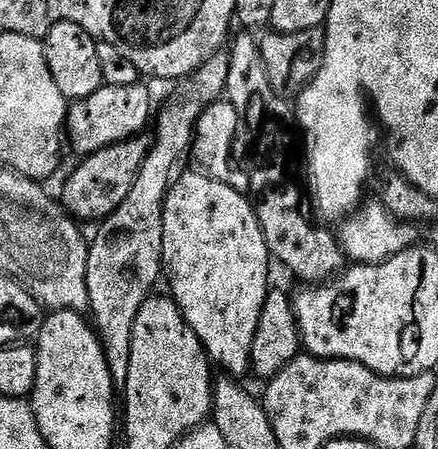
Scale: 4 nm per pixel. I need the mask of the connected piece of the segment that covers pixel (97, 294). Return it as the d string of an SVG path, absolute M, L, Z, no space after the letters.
M218 53L212 55L194 75L184 80L181 96L174 103L169 103L165 108L158 110L155 115L155 127L157 123L157 136L152 136L149 152L139 169L139 177L135 177L135 186L123 205L115 209L115 213L108 215L96 228L97 236L89 243L89 256L87 257L87 297L89 298L89 311L92 326L101 341L101 347L105 350L105 360L109 366L109 372L113 378L114 388L124 388L127 381L127 369L131 365L131 333L135 333L135 317L139 317L139 309L154 294L153 286L163 279L161 254L163 253L163 213L165 212L165 199L169 196L169 189L175 182L175 172L178 170L177 159L190 154L197 122L205 108L218 102L225 94L227 85L227 69L229 68L228 54Z

